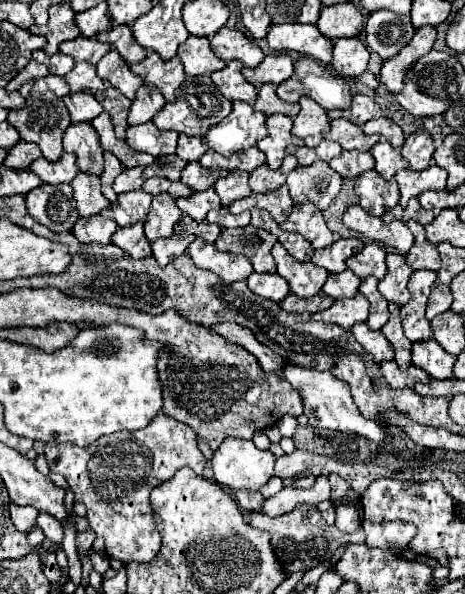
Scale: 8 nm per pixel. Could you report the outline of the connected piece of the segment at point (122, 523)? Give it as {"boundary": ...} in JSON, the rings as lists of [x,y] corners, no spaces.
{"boundary":[[[158,414],[146,428],[136,432],[118,432],[98,438],[86,448],[72,444],[46,444],[46,460],[52,472],[68,480],[76,500],[88,508],[88,522],[96,536],[106,540],[106,554],[124,564],[150,562],[160,550],[160,534],[154,526],[150,492],[170,480],[176,470],[188,466],[198,476],[206,466],[206,458],[198,448],[196,434],[190,426]]]}

